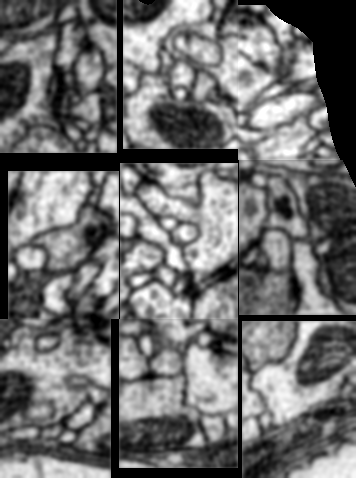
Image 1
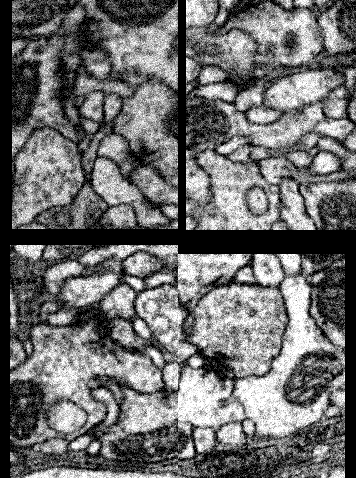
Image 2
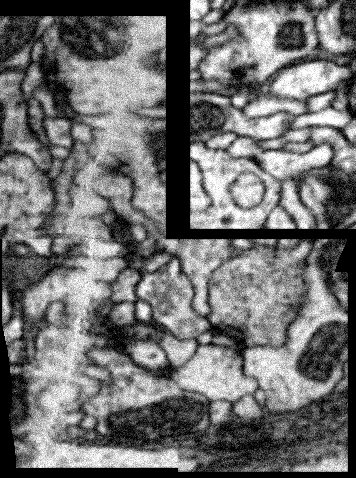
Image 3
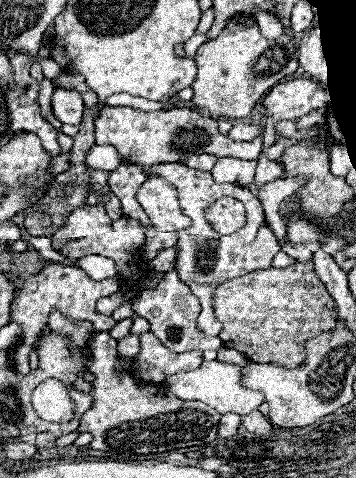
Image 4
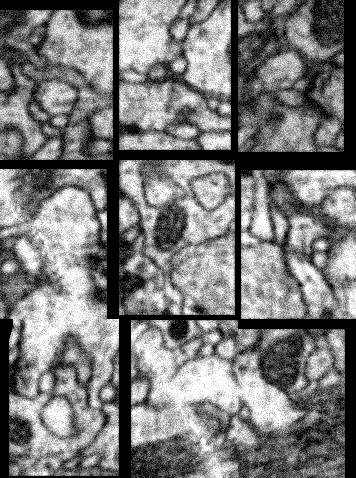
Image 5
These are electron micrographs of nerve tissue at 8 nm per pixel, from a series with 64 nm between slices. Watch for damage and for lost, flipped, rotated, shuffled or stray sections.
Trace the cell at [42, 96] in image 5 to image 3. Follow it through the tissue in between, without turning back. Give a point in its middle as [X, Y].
[57, 130]

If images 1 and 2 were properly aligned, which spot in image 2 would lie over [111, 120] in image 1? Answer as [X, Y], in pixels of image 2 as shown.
[114, 119]

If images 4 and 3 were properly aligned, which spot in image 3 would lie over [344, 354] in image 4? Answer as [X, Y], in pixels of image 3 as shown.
[330, 335]

